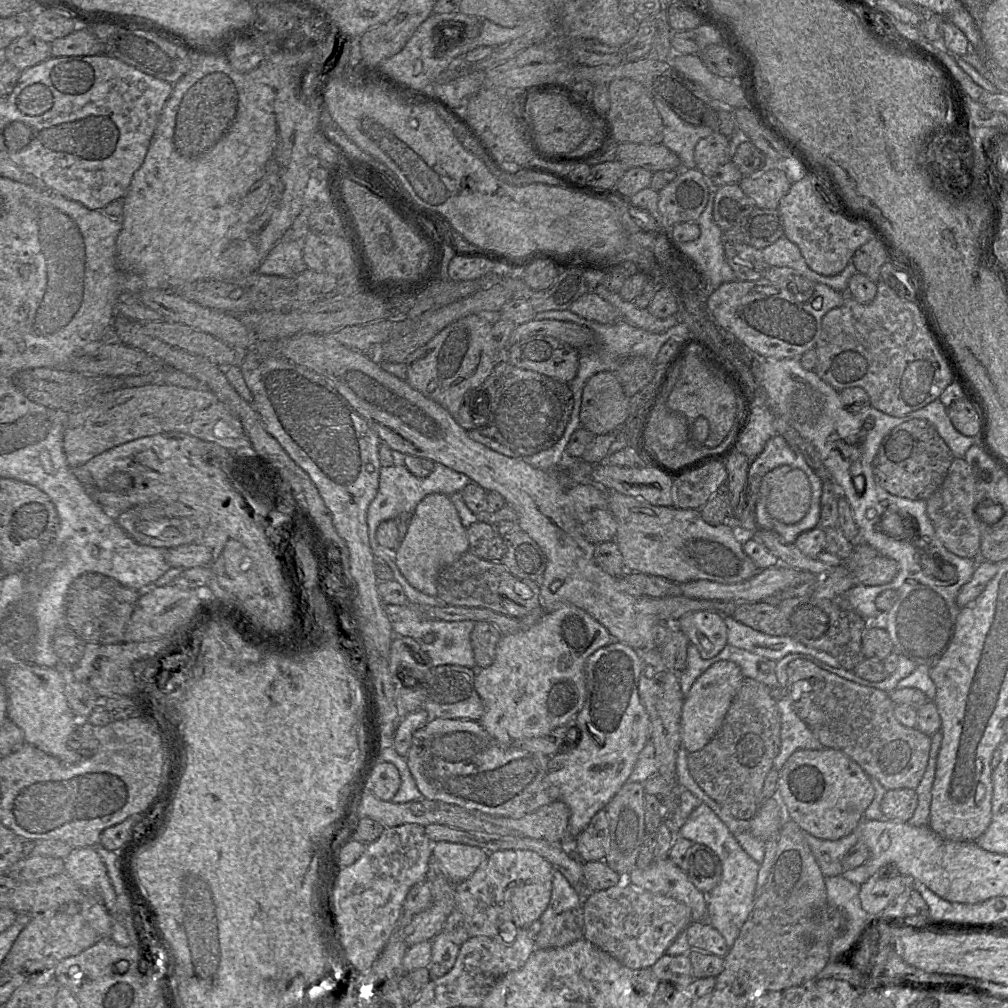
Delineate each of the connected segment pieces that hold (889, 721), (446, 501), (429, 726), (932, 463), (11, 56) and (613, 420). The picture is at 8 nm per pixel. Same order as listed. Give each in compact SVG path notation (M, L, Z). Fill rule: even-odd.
M796 659L788 664L787 676L785 693L789 696L795 713L810 729L827 730L836 743L836 749L858 763L870 778L877 779L886 790L917 788L928 764L931 737L917 727L903 726L896 719L895 705L889 693L854 683L803 659Z
M431 493L416 506L407 533L395 550L395 561L400 572L415 589L436 596L436 581L441 568L468 550L467 529L462 525L450 496Z
M430 718L417 729L405 756L409 770L424 798L513 819L521 818L559 799L559 788L551 784L547 777L549 758L541 753L500 745L488 734L480 721L448 718Z
M912 418L889 430L872 462L875 482L892 495L926 500L943 483L954 457L936 428L927 420Z
M29 33L14 40L1 54L21 71L35 66L52 57L51 43L45 42Z
M599 372L588 379L582 392L581 426L594 436L622 429L629 412L629 398L613 372Z

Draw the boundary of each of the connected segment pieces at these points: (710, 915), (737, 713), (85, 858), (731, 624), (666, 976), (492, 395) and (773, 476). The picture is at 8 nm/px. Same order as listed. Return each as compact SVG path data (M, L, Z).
M701 803L692 811L685 823L680 827L676 836L688 839L693 844L708 846L721 860L722 878L719 884L709 894L706 894L706 920L722 934L730 949L754 908L760 863L756 862L741 847L726 824L704 803Z
M744 677L718 733L701 750L688 753L690 775L698 786L733 817L750 820L762 803L762 789L780 749L781 719L773 691Z
M94 847L74 848L64 860L65 872L84 890L88 890L89 895L98 895L108 911L113 910L116 903L116 894L109 879L105 864Z
M724 616L727 626L727 644L763 656L775 662L792 653L815 657L825 664L841 668L840 663L830 654L808 647L790 636L771 636L754 630L730 616Z
M664 954L652 967L651 970L660 981L673 984L675 987L687 989L695 980L689 956L670 956Z
M501 357L480 388L482 392L486 393L486 396L482 392L477 395L480 396L480 408L487 406L486 417L489 412L493 412L493 420L489 423L489 427L484 429L486 437L497 441L521 456L531 456L551 448L563 436L573 409L573 393L568 384L535 371L518 368Z
M789 465L768 472L760 484L760 497L772 519L795 524L805 517L811 502L811 487L806 474Z

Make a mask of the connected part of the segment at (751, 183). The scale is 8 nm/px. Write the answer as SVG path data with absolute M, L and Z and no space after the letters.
M769 167L756 176L742 177L738 185L757 208L777 209L791 183L783 171Z

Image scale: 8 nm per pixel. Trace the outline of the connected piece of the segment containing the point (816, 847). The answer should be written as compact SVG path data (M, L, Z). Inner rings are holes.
M804 832L816 861L825 877L843 873L842 859L848 850L858 842L855 832L838 840L823 840Z

